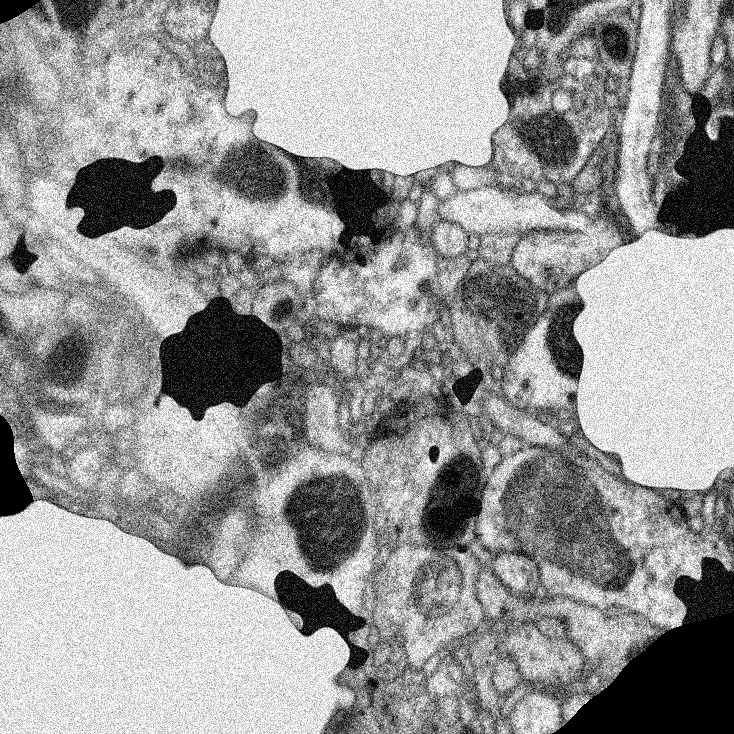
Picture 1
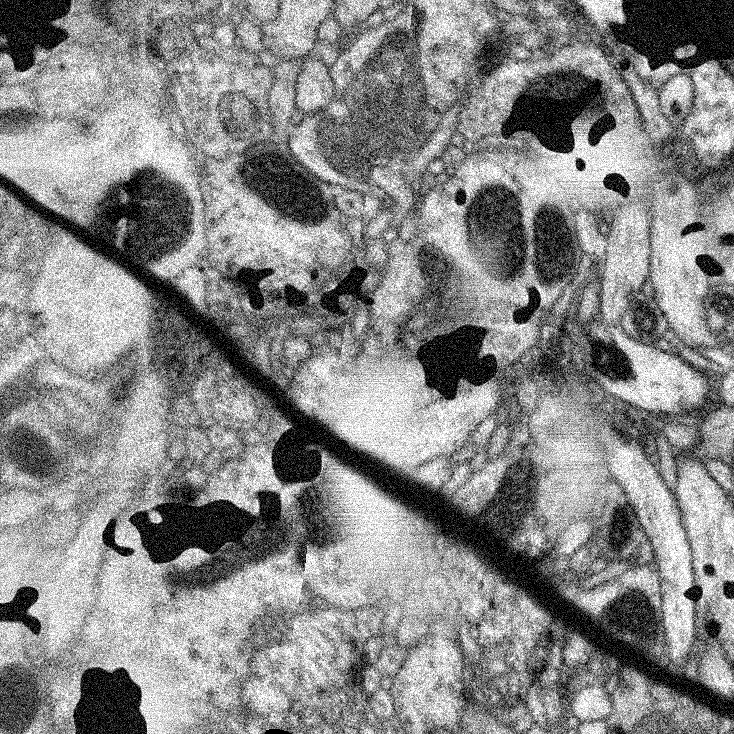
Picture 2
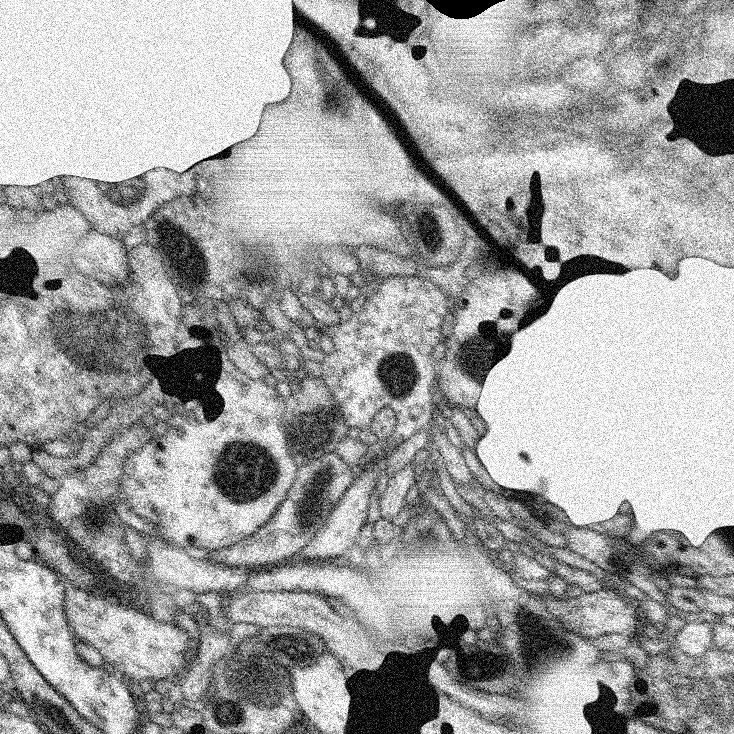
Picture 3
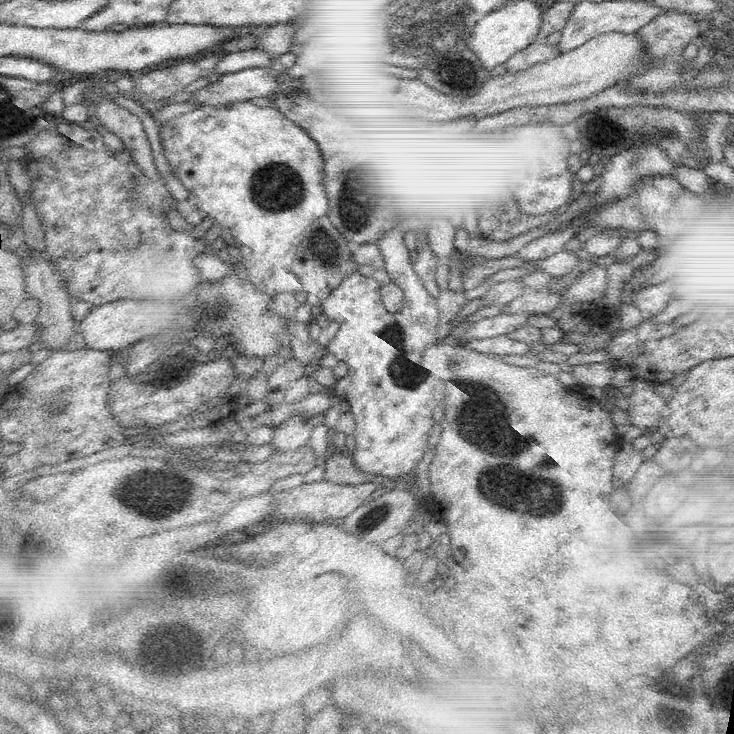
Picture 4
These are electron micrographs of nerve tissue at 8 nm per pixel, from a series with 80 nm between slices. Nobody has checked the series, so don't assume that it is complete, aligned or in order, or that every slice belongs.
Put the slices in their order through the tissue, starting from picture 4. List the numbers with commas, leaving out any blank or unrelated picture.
4, 3, 1, 2

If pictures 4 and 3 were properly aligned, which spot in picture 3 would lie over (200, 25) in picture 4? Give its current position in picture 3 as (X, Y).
(94, 599)

